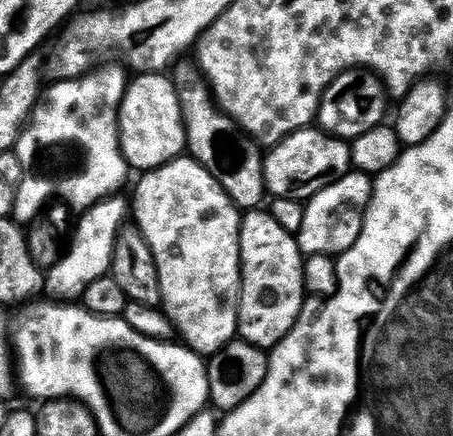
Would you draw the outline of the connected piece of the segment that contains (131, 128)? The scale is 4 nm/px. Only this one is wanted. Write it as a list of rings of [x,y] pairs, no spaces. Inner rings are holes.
[[[143,73],[137,76],[134,76],[132,80],[128,82],[127,88],[125,90],[125,98],[121,101],[121,111],[119,114],[119,132],[121,135],[121,154],[125,157],[126,162],[130,166],[133,165],[137,169],[141,169],[140,171],[148,171],[150,169],[158,169],[159,167],[163,167],[167,164],[168,161],[175,161],[178,157],[182,156],[186,152],[187,142],[185,139],[185,121],[181,117],[181,104],[179,103],[179,99],[177,98],[177,86],[174,84],[172,80],[168,81],[168,76],[159,74],[159,73]]]

